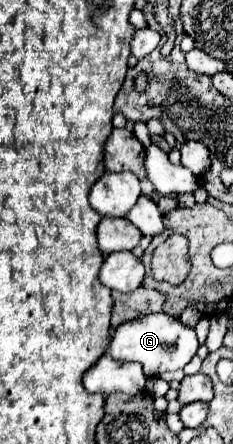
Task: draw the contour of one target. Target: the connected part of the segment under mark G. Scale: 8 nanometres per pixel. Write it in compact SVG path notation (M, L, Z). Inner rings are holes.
M158 312L158 314L148 314L148 316L142 316L142 318L136 318L132 322L124 322L122 326L118 326L116 334L112 334L108 352L116 360L140 362L144 366L144 374L154 376L166 370L182 370L196 356L198 346L200 342L196 338L194 328L188 328L176 316Z

